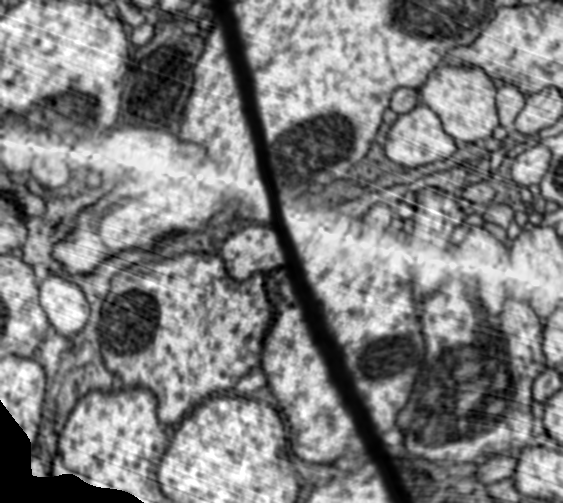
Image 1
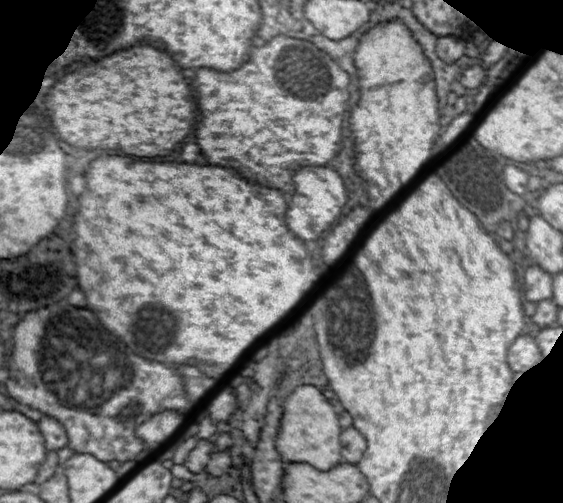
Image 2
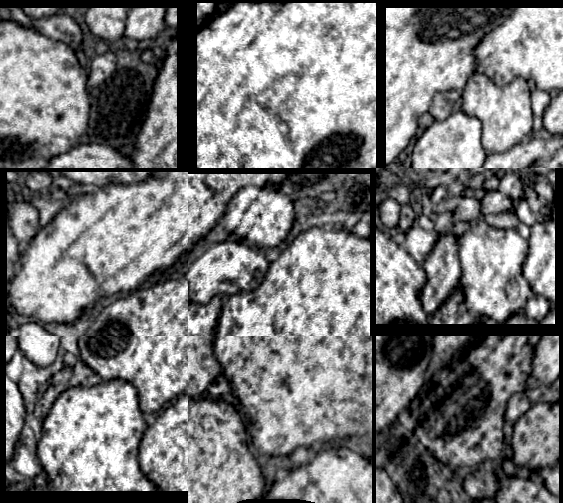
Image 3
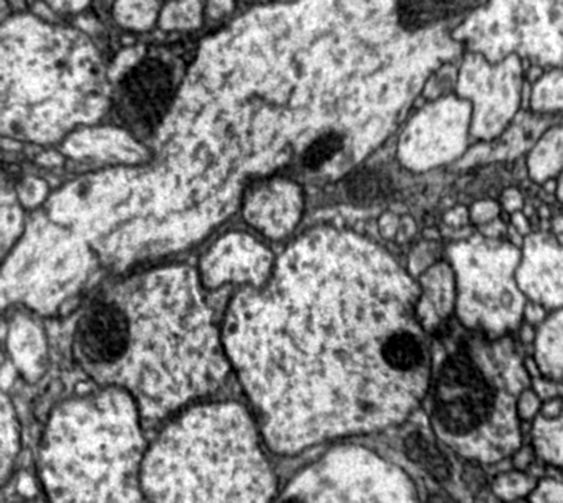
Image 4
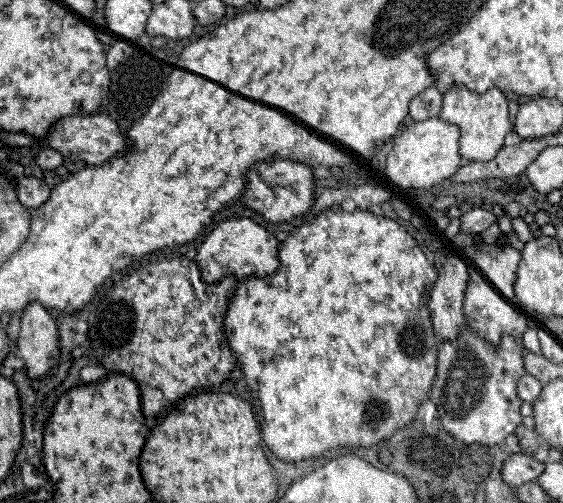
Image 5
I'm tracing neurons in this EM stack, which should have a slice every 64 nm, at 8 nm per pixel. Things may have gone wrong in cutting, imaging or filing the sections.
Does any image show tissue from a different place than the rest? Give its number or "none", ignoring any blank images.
none

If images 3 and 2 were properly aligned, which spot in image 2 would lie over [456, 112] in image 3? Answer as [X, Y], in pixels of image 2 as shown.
[341, 454]

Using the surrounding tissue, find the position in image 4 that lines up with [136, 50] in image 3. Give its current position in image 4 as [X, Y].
[166, 43]

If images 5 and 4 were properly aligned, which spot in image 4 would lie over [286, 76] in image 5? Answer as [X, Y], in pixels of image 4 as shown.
[304, 68]

